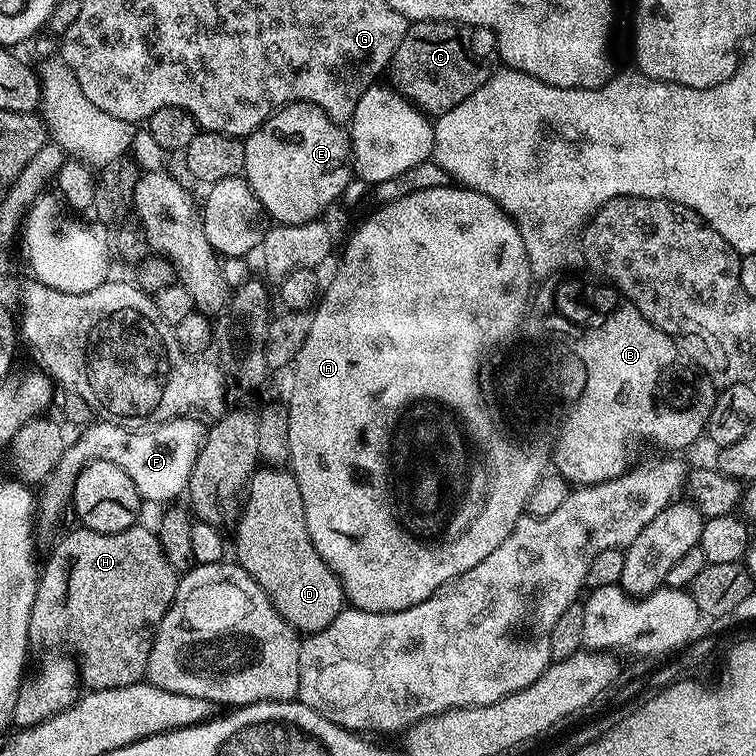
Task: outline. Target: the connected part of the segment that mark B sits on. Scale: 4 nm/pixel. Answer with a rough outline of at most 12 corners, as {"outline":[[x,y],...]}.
{"outline":[[632,304],[580,340],[588,392],[555,471],[619,480],[676,454],[718,389]]}

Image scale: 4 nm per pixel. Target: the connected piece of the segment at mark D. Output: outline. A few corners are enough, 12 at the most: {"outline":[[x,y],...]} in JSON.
{"outline":[[257,467],[235,559],[297,633],[330,626],[344,586],[312,544],[302,490]]}

